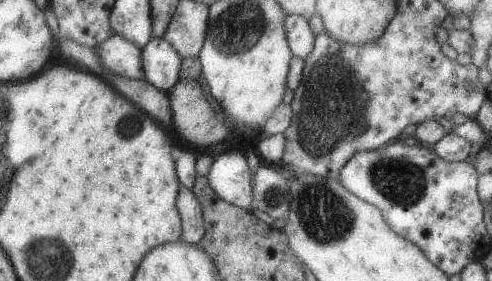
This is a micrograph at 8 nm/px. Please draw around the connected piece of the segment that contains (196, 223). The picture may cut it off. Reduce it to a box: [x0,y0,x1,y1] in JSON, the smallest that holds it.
[176,185,205,246]

